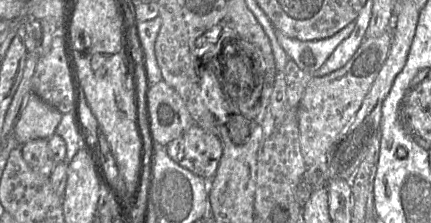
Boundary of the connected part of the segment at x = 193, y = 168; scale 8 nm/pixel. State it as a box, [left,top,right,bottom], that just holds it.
[166,124,223,181]

